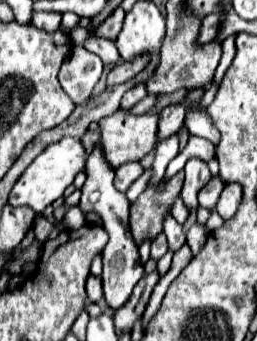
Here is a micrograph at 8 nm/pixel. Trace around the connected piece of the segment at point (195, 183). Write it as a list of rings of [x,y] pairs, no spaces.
[[[193,158],[193,160],[189,160],[185,164],[185,184],[183,184],[183,190],[181,190],[181,200],[185,202],[185,206],[189,210],[197,210],[199,208],[199,204],[197,204],[197,192],[211,178],[213,176],[211,176],[211,172],[207,168],[207,162]]]

